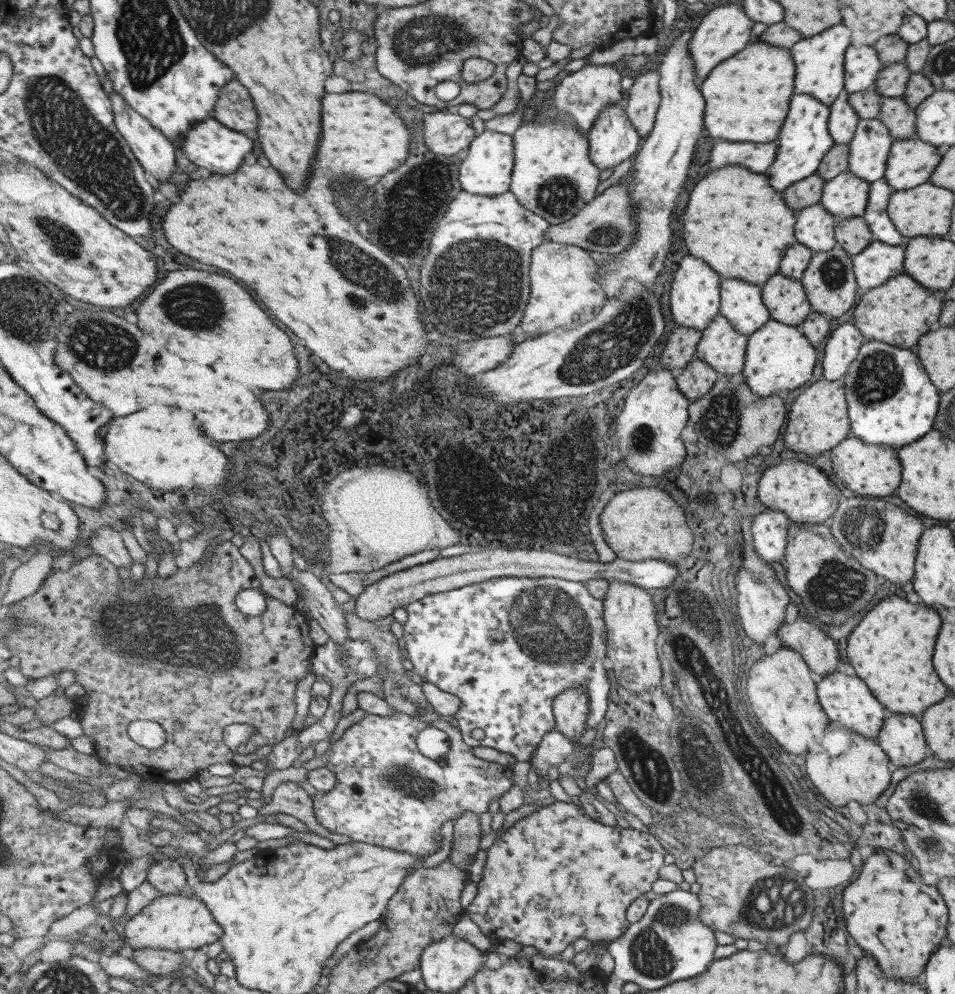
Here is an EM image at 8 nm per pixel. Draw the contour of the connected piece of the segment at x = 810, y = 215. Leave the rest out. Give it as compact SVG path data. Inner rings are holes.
M820 202L802 208L795 212L795 240L813 253L827 252L837 246L834 240L836 223Z

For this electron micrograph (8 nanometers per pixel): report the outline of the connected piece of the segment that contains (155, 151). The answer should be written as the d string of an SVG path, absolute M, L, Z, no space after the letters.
M115 91L113 96L110 96L112 105L114 106L114 119L118 125L118 129L130 144L135 156L139 162L151 174L151 178L155 178L161 182L167 182L171 174L176 172L177 164L177 148L175 144L167 138L147 117L144 117L138 110L127 104L127 100Z

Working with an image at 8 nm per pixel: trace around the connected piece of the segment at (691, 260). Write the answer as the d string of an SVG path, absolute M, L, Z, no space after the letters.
M686 253L671 283L670 311L678 326L705 330L721 307L721 280L702 258Z

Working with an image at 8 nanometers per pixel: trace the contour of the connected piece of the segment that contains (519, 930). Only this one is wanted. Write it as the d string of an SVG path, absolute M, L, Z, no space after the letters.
M556 801L545 806L541 811L529 815L507 829L501 836L487 843L486 861L482 870L482 879L477 883L477 896L469 905L470 918L479 926L481 932L487 936L496 936L503 940L513 940L525 946L533 946L548 957L554 957L563 952L569 944L577 938L584 938L591 942L617 940L626 934L630 927L630 920L627 916L628 908L638 899L641 894L649 892L659 880L659 870L665 866L665 856L668 850L663 846L662 841L652 831L641 832L635 828L614 827L596 821L585 808L577 806L572 802Z

